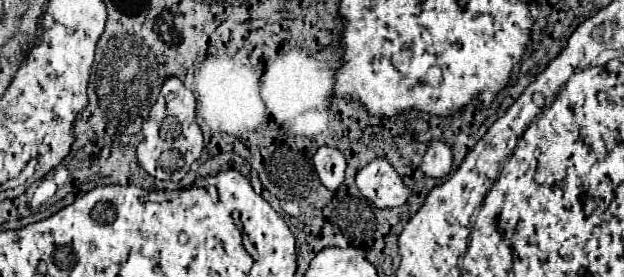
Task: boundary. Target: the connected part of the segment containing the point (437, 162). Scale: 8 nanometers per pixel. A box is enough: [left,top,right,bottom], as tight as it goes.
[423,140,453,178]

